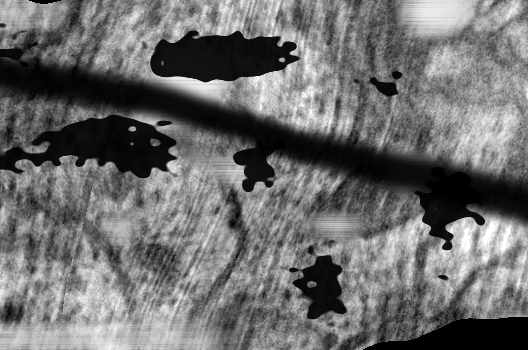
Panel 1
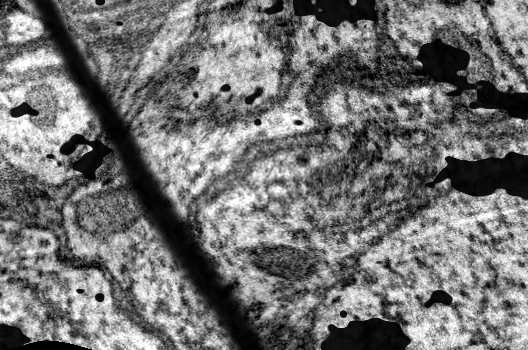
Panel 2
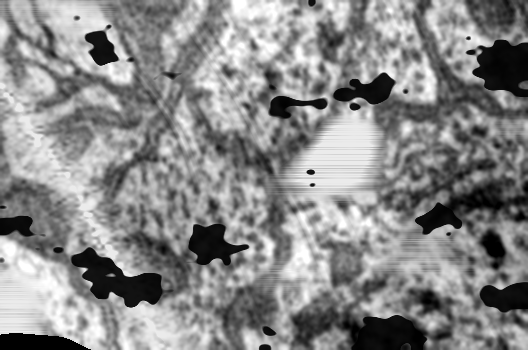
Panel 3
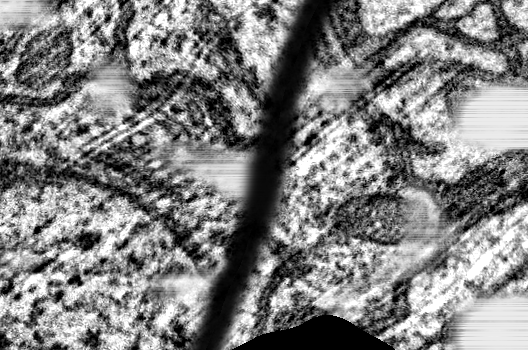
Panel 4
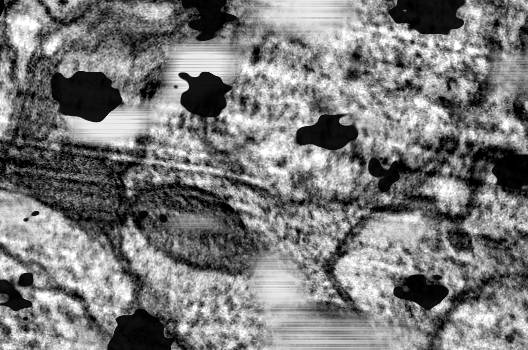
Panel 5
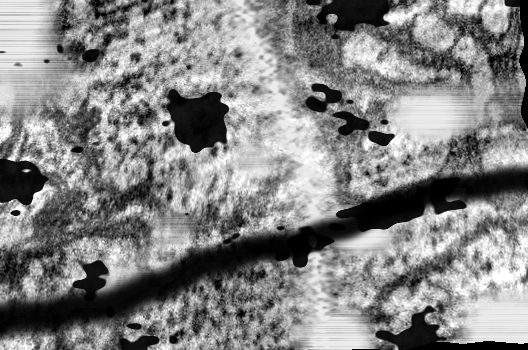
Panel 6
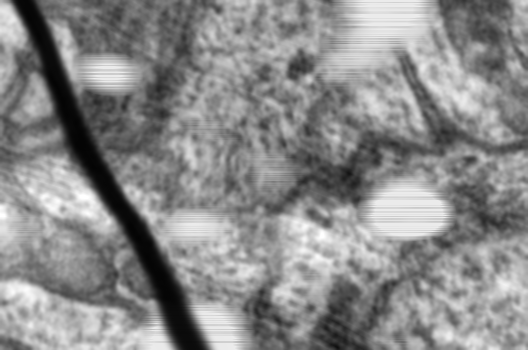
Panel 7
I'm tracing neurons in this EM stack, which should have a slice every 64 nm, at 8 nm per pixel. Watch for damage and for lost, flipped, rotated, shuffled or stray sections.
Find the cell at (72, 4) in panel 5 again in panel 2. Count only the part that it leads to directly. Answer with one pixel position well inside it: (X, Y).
(22, 31)

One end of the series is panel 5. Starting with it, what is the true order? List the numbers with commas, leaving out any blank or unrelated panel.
5, 1, 6, 7, 3, 4, 2

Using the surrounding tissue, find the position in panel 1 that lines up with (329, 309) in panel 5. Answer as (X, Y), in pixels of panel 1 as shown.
(233, 297)

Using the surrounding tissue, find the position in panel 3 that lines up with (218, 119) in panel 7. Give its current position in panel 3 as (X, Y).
(231, 92)

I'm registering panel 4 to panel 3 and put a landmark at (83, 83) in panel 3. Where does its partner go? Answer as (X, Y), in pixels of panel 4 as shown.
(434, 21)

